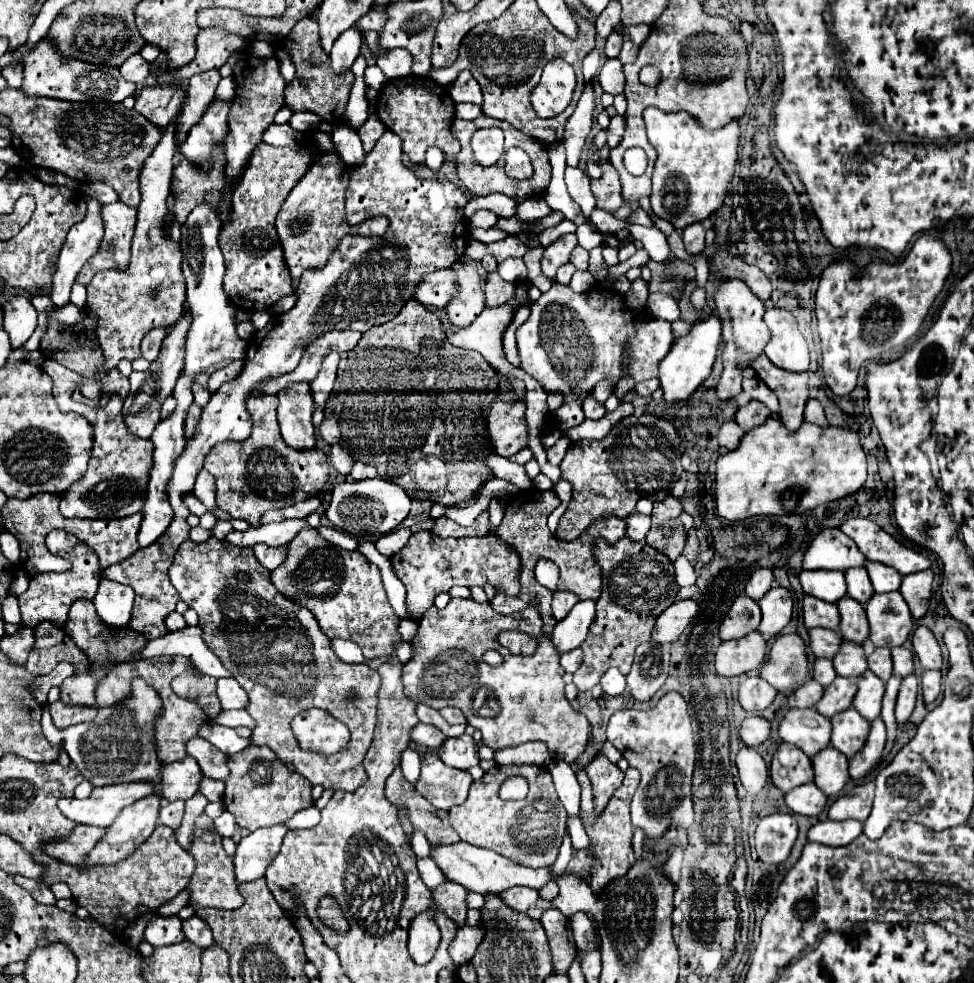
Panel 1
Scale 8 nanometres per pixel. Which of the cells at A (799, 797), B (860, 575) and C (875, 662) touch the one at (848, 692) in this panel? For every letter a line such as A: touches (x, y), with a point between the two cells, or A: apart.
A: apart
B: apart
C: apart

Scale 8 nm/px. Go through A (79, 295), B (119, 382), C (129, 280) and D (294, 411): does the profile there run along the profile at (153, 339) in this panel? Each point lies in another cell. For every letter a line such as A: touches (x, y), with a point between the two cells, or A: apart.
A: apart
B: apart
C: touches (146, 333)
D: apart

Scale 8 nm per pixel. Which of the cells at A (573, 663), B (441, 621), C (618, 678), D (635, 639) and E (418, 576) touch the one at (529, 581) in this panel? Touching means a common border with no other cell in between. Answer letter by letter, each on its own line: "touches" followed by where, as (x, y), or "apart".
A: apart
B: touches (520, 609)
C: apart
D: touches (599, 568)
E: touches (518, 565)

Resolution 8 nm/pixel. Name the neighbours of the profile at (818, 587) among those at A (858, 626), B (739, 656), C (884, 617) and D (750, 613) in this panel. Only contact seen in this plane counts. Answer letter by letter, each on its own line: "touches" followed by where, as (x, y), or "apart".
A: touches (840, 598)
B: apart
C: apart
D: apart

